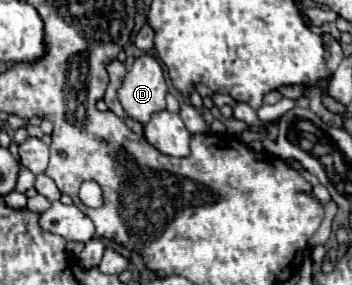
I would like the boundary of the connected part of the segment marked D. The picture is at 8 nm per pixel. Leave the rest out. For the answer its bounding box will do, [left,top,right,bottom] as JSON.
[118,55,168,125]

